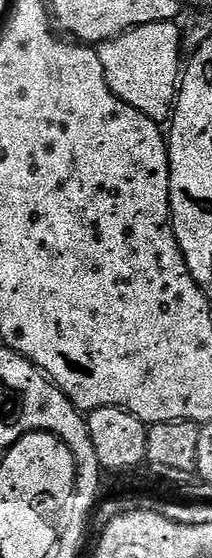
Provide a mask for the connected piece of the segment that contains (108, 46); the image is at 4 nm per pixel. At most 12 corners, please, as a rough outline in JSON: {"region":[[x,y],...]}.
{"region":[[176,22],[103,43],[110,92],[150,120],[172,117],[182,77]]}

